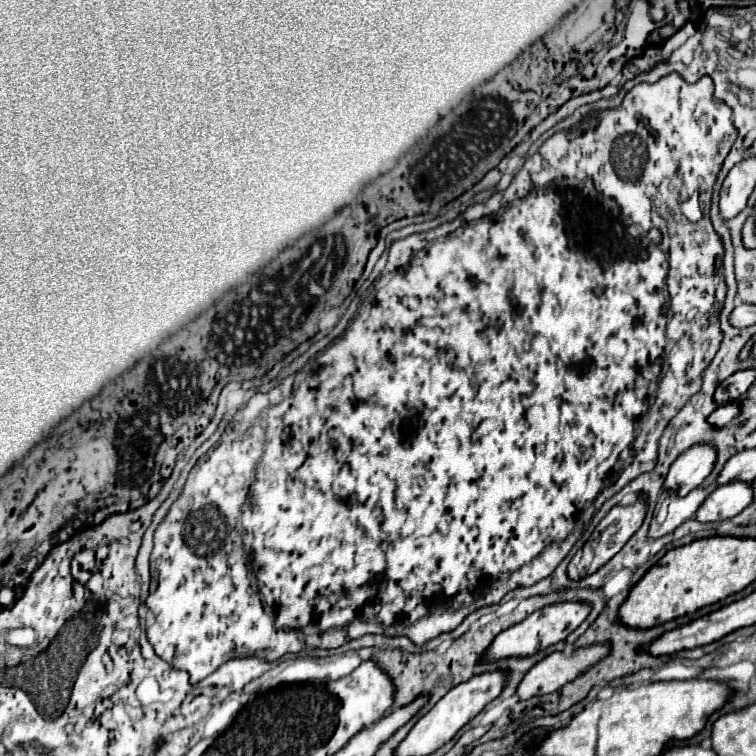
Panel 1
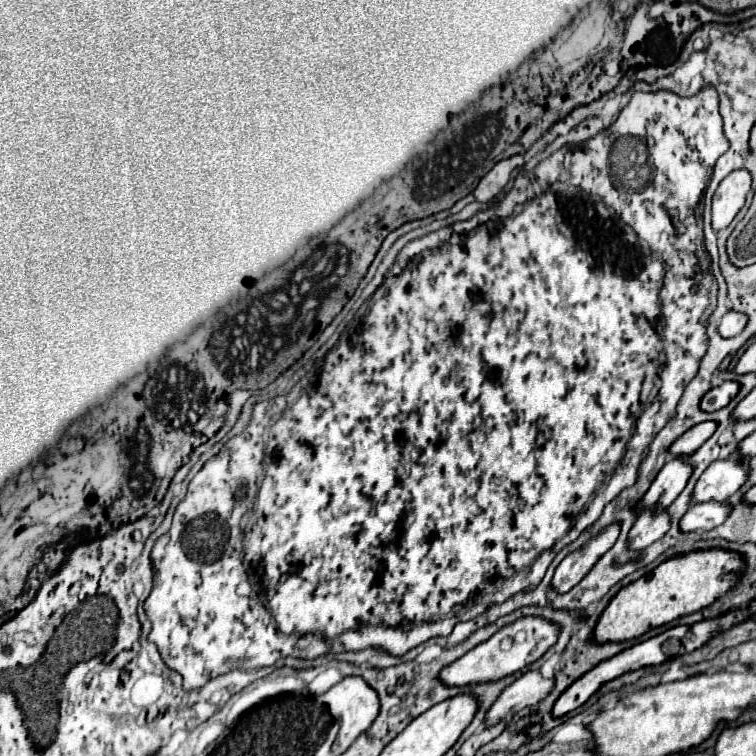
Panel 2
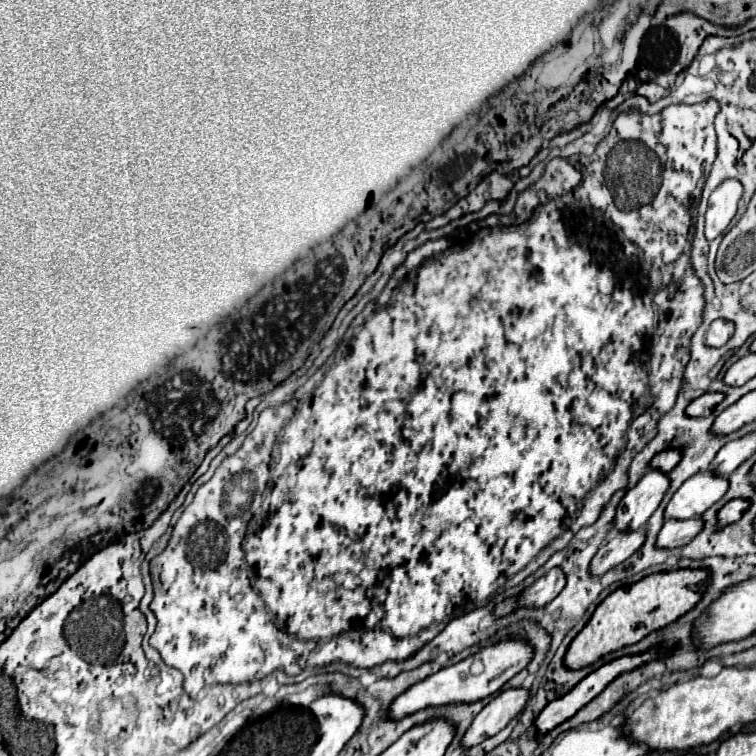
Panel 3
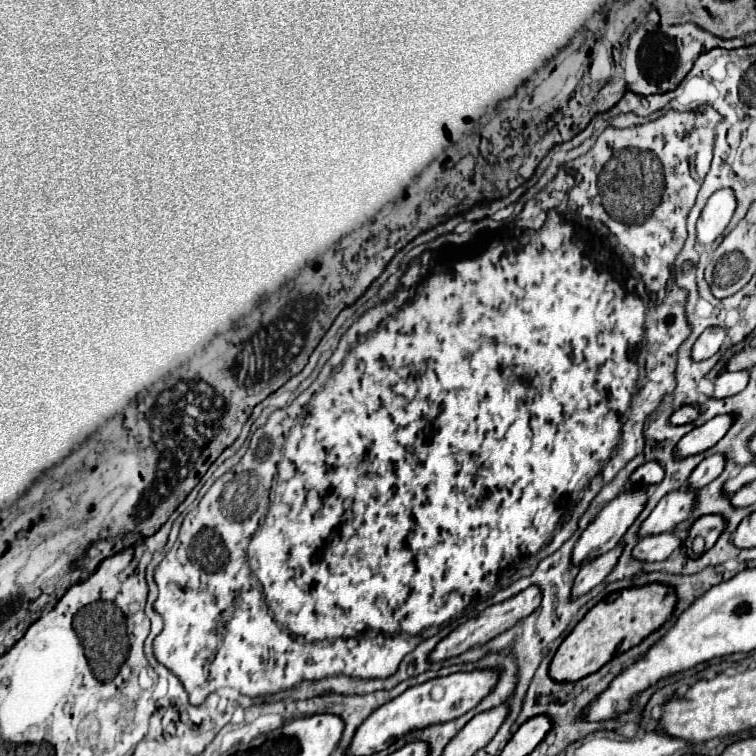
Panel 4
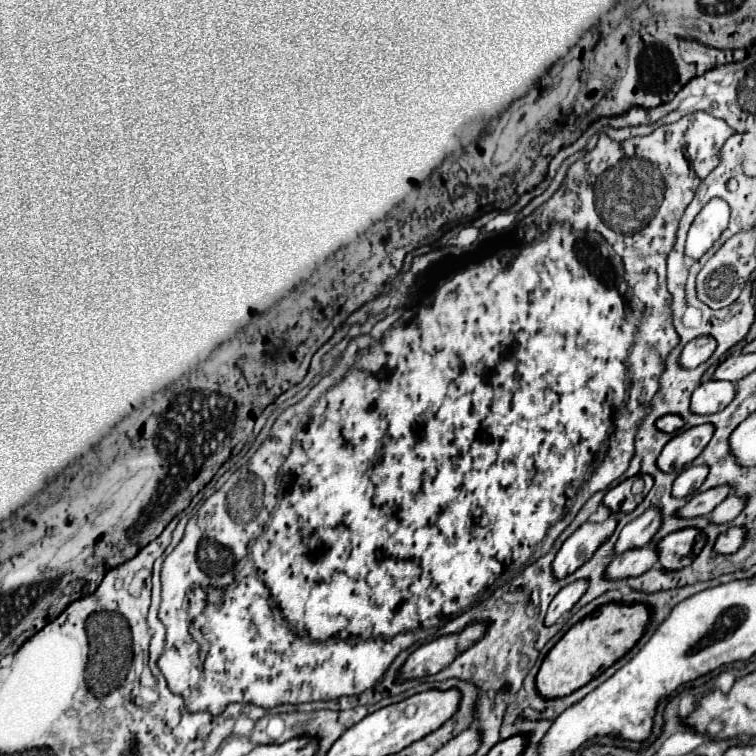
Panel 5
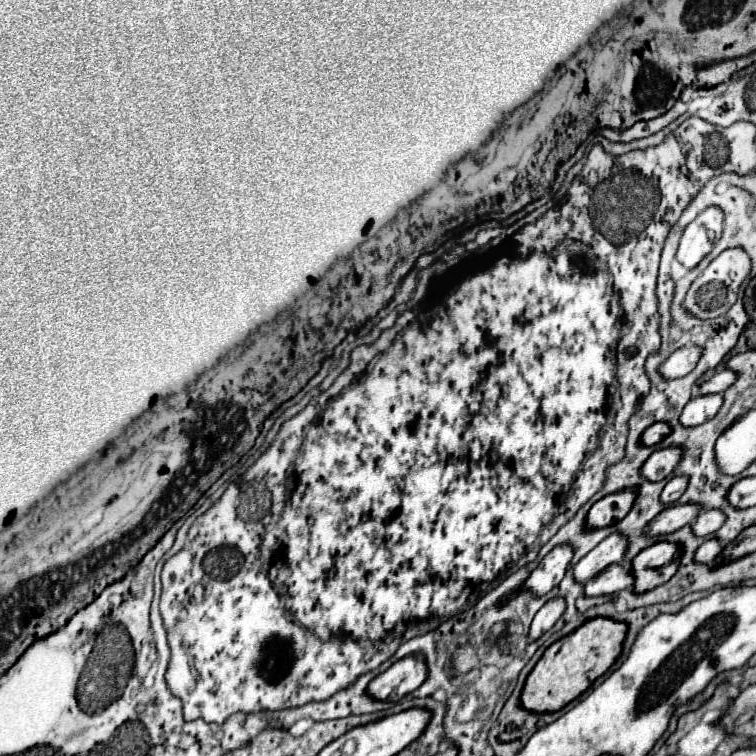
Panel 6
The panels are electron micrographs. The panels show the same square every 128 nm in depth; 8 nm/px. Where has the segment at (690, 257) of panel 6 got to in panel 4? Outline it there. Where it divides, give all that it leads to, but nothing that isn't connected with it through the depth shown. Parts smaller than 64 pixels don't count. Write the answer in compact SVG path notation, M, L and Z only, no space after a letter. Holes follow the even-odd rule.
M720 188L718 192L714 192L708 198L708 202L700 214L700 220L696 224L698 244L708 246L718 236L722 236L734 210L736 210L736 196L734 196L732 188Z

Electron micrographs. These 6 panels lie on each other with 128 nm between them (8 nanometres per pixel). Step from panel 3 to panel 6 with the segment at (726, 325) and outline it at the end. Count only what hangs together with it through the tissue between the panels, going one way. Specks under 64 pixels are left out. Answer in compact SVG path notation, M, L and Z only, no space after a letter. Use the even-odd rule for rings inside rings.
M688 344L684 348L678 348L662 366L660 366L660 374L664 378L680 378L686 376L688 372L692 372L702 356L702 348L696 344Z

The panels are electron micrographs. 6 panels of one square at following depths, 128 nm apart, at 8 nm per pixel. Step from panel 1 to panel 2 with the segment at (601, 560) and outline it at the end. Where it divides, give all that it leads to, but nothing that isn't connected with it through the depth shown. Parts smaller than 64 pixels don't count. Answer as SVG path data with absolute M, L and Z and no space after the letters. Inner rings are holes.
M612 522L594 540L590 540L576 552L570 552L556 568L552 586L558 592L572 590L594 568L594 564L616 544L618 536L620 536L620 522Z

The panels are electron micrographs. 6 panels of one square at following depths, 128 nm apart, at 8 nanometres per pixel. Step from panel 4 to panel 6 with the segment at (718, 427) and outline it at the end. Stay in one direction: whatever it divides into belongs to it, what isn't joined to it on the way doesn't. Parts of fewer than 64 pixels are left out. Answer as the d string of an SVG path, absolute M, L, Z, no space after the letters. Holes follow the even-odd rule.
M668 446L668 448L654 450L652 456L642 466L642 476L652 482L664 480L666 476L672 474L672 470L680 464L682 458L684 458L684 450L680 446Z

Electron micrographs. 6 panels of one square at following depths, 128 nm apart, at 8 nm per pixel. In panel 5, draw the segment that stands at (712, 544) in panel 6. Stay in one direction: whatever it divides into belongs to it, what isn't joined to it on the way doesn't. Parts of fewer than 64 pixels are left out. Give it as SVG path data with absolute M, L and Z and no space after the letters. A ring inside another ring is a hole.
M730 526L726 534L720 534L716 540L714 550L720 554L734 554L746 542L748 530L742 526Z

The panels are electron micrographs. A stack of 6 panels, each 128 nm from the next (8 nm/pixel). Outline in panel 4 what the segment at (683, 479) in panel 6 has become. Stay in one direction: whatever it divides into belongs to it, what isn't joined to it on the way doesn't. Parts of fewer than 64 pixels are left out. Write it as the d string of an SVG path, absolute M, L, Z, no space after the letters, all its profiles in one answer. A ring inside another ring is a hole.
M712 454L708 458L704 458L696 470L692 472L688 484L690 488L704 488L706 484L710 484L714 478L718 478L722 474L726 466L726 456L724 454Z

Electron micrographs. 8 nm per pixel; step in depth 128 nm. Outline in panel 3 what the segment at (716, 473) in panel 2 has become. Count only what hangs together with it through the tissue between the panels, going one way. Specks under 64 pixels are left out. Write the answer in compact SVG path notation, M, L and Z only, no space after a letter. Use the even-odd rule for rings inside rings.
M712 470L694 474L672 496L666 506L666 518L694 518L702 516L712 504L716 504L728 490L728 478L718 476Z

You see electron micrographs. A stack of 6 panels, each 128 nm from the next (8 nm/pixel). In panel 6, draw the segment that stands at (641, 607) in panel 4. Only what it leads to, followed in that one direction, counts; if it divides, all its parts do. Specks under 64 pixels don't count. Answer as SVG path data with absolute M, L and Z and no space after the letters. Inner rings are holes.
M592 618L582 624L578 630L570 632L570 636L560 638L550 648L546 648L540 662L530 672L524 692L522 704L532 712L554 712L564 708L568 702L578 698L588 686L600 678L620 656L622 644L628 632L626 622L618 622L612 618Z

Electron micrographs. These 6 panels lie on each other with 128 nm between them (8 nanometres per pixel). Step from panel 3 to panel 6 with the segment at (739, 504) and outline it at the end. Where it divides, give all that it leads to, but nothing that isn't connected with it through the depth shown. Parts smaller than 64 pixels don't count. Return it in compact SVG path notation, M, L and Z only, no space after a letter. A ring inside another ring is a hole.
M656 542L650 548L642 550L632 560L632 572L634 572L634 592L646 592L648 588L656 588L664 582L668 582L676 570L680 560L676 560L680 554L678 542Z

